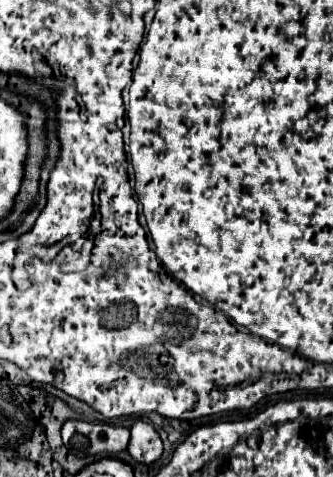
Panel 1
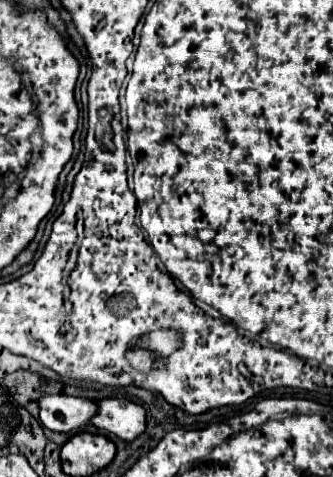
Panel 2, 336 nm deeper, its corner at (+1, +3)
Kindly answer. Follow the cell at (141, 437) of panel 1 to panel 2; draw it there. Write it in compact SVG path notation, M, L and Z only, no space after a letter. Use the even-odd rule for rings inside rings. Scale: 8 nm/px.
M124 397L98 399L98 413L90 423L106 433L112 433L124 441L136 439L146 429L146 411L142 405Z

